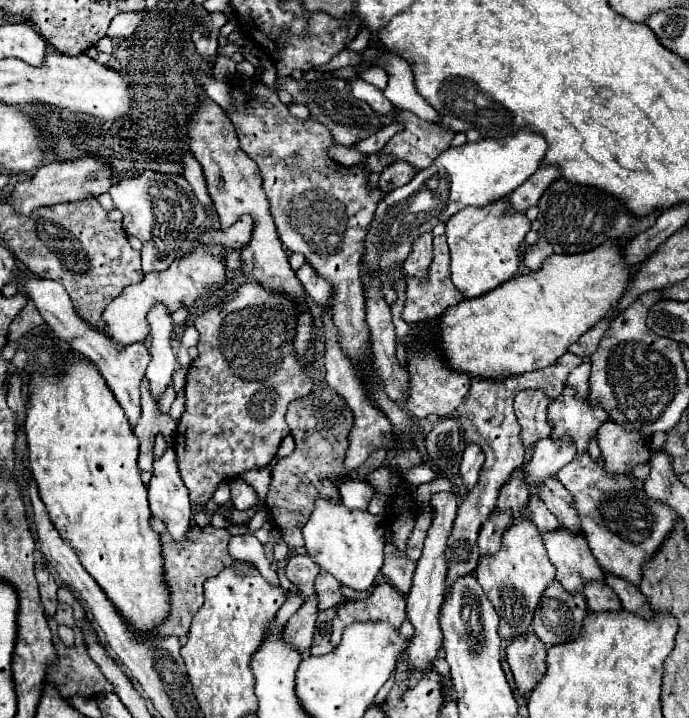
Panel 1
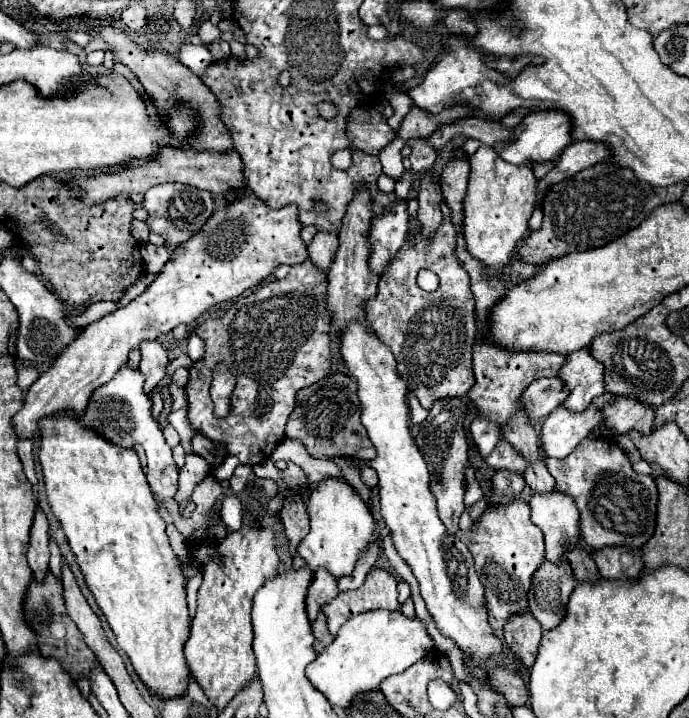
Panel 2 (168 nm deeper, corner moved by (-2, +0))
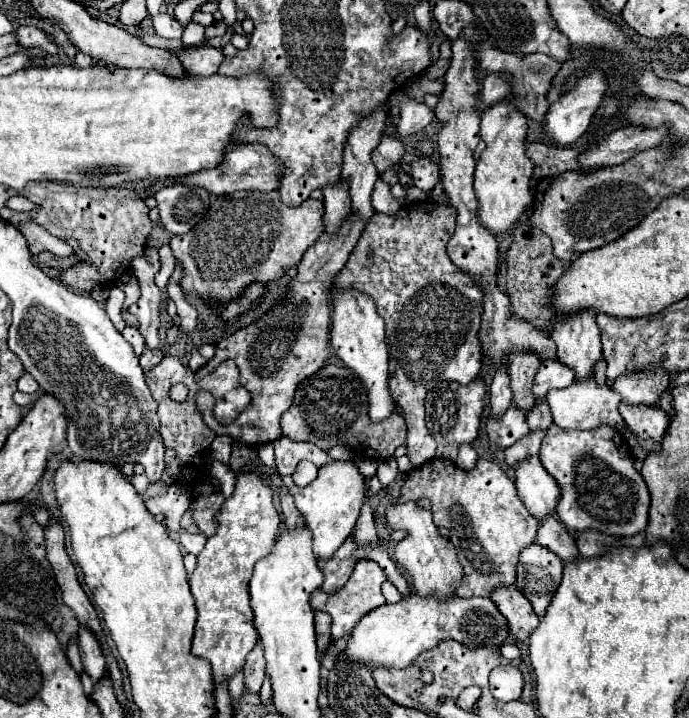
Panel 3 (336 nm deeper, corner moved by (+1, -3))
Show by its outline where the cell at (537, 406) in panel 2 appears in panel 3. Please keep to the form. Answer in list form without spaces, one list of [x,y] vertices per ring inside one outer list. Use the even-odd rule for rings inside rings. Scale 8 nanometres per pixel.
[[[549,359],[541,363],[541,369],[535,375],[533,393],[537,399],[545,399],[547,391],[569,387],[573,381],[575,381],[573,369],[565,369],[565,365],[561,365],[557,359]]]

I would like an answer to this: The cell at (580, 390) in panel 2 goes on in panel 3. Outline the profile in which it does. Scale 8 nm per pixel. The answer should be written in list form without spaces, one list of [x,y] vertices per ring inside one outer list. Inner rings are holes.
[[[577,313],[577,317],[565,317],[565,321],[557,321],[551,339],[557,345],[557,359],[573,367],[577,379],[593,373],[595,361],[601,359],[595,313]]]

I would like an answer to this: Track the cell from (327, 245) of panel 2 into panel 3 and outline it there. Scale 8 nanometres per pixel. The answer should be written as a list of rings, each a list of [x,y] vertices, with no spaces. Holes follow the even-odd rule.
[[[341,181],[337,185],[325,185],[323,189],[325,195],[325,231],[331,233],[335,229],[339,229],[339,225],[343,223],[341,219],[345,219],[345,215],[351,211],[349,205],[349,195],[345,193],[345,185],[341,185]]]

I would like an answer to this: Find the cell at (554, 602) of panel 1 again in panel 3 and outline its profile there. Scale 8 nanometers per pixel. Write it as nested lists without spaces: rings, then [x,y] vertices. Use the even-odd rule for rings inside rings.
[[[533,543],[521,551],[517,561],[517,581],[519,591],[531,601],[539,617],[555,595],[563,577],[563,561],[549,549]]]

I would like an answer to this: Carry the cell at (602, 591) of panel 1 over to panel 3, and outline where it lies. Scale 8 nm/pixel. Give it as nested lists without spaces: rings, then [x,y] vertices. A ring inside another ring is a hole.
[[[545,517],[545,521],[539,523],[537,545],[547,547],[555,555],[559,555],[563,561],[573,561],[575,557],[579,557],[575,539],[555,517]]]

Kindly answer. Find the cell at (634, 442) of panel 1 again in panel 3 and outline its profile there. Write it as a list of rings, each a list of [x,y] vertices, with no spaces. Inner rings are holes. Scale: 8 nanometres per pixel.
[[[625,373],[613,381],[613,389],[621,393],[623,403],[657,405],[661,391],[669,387],[669,373]]]

